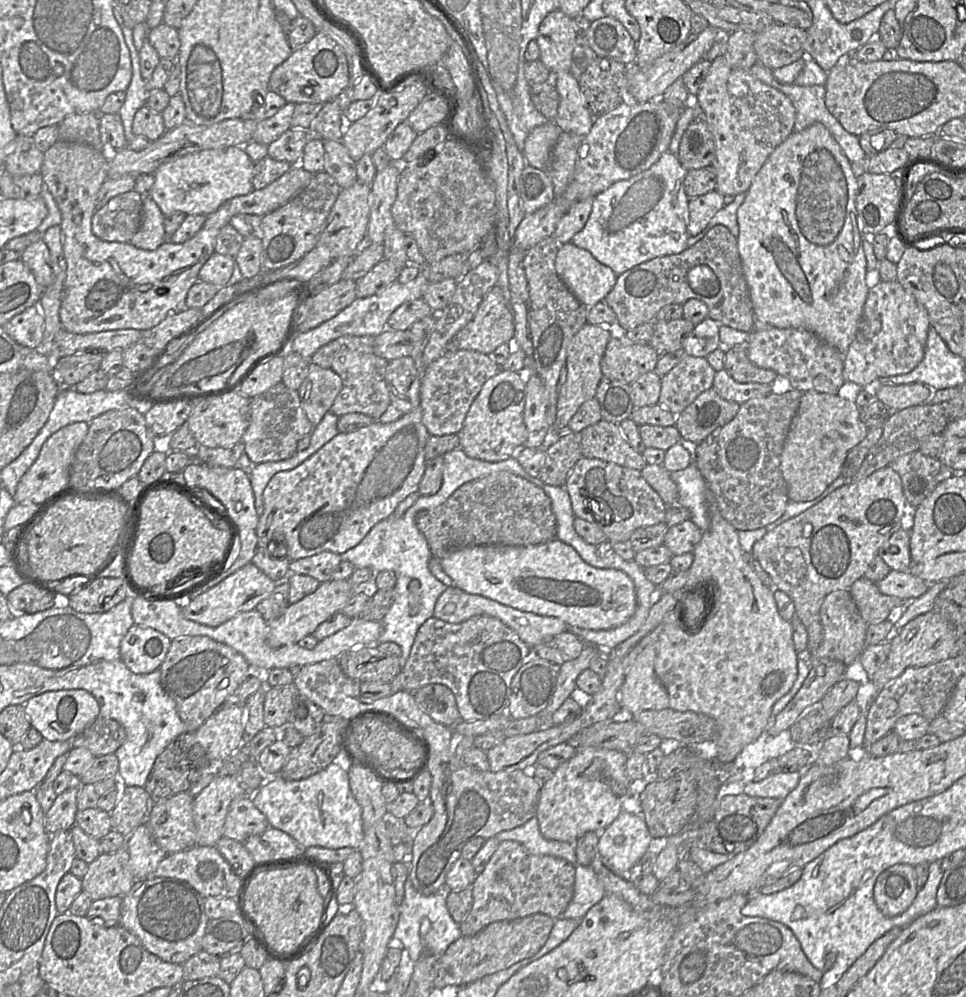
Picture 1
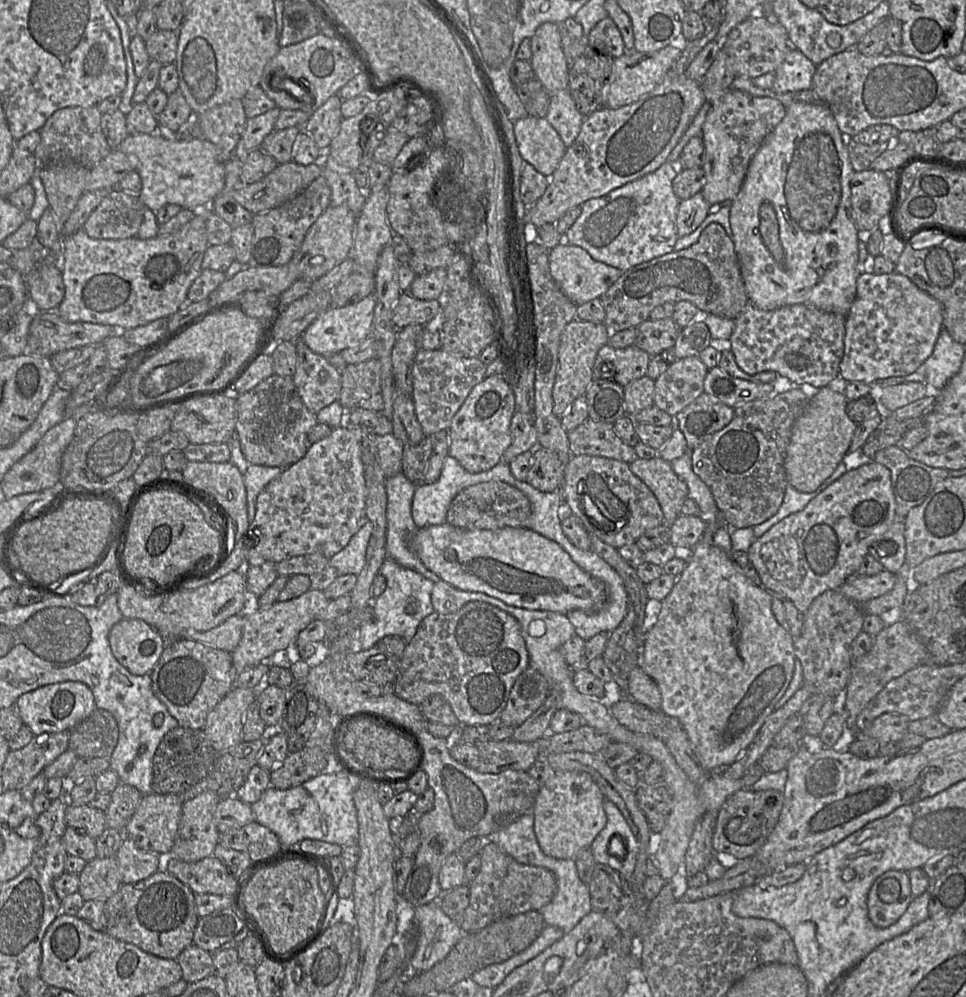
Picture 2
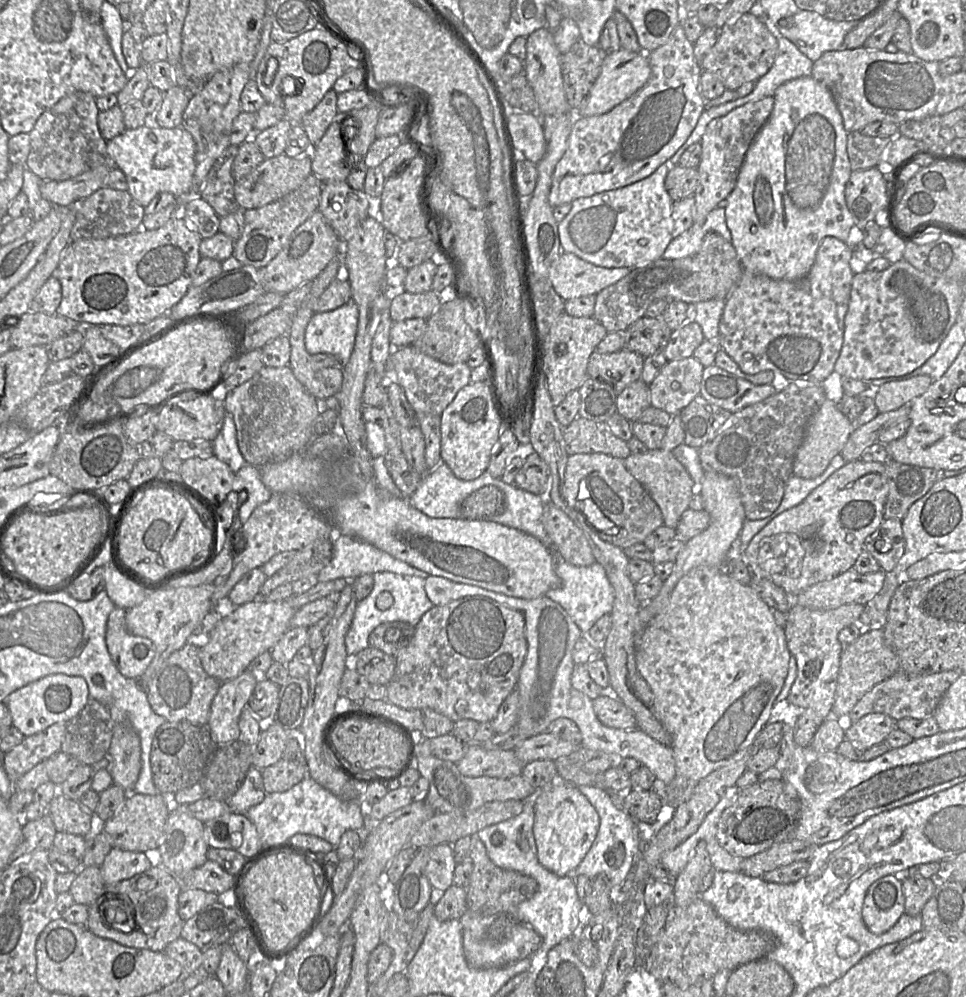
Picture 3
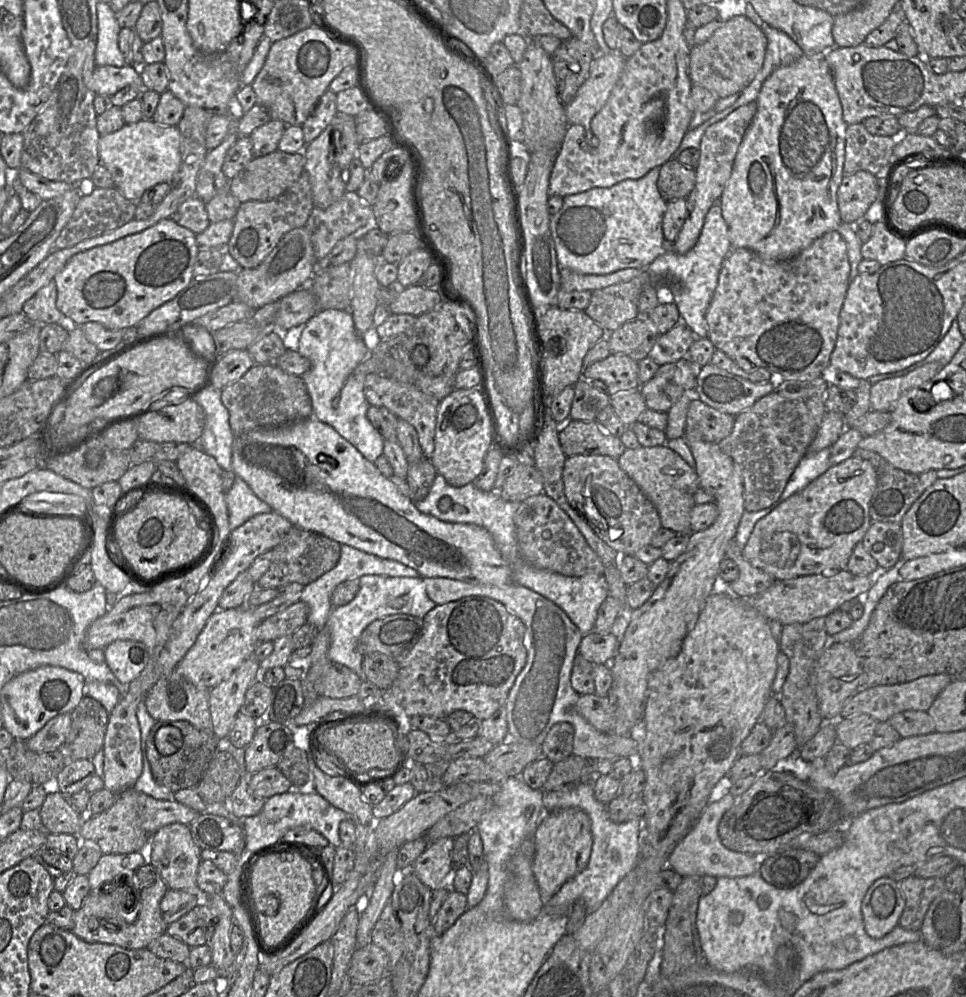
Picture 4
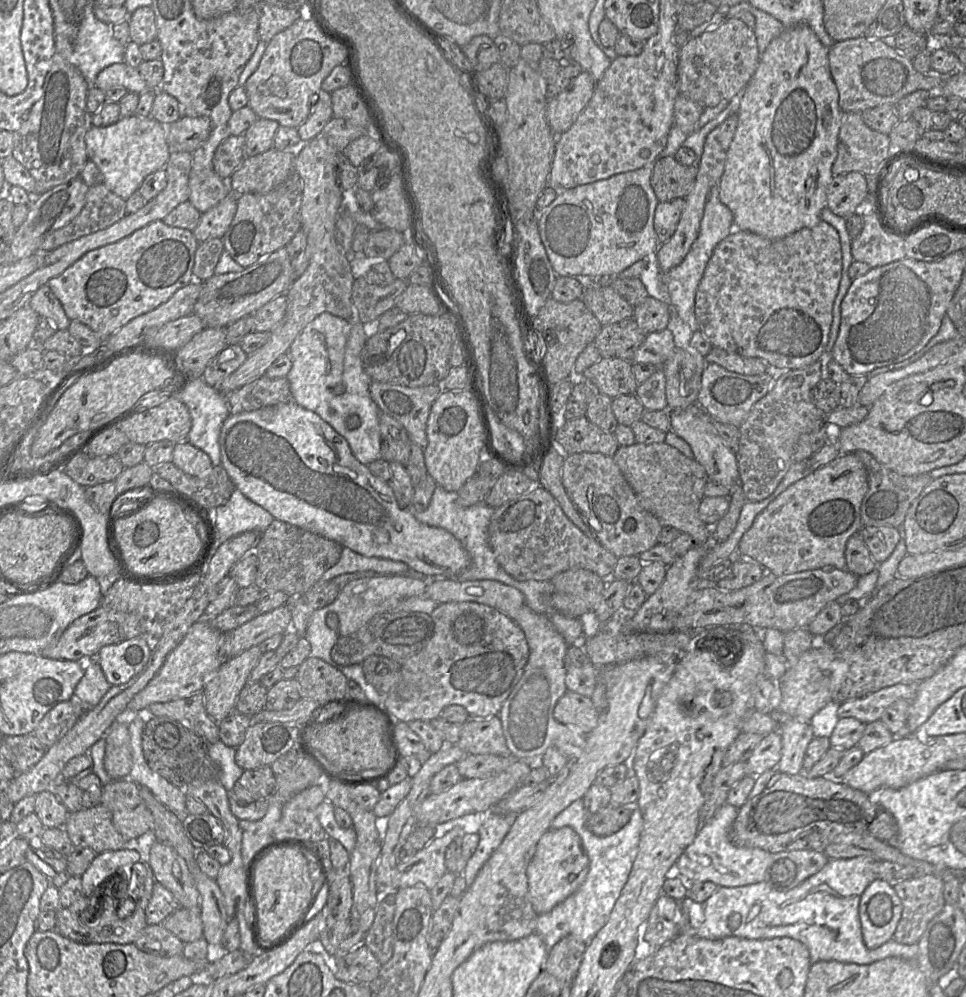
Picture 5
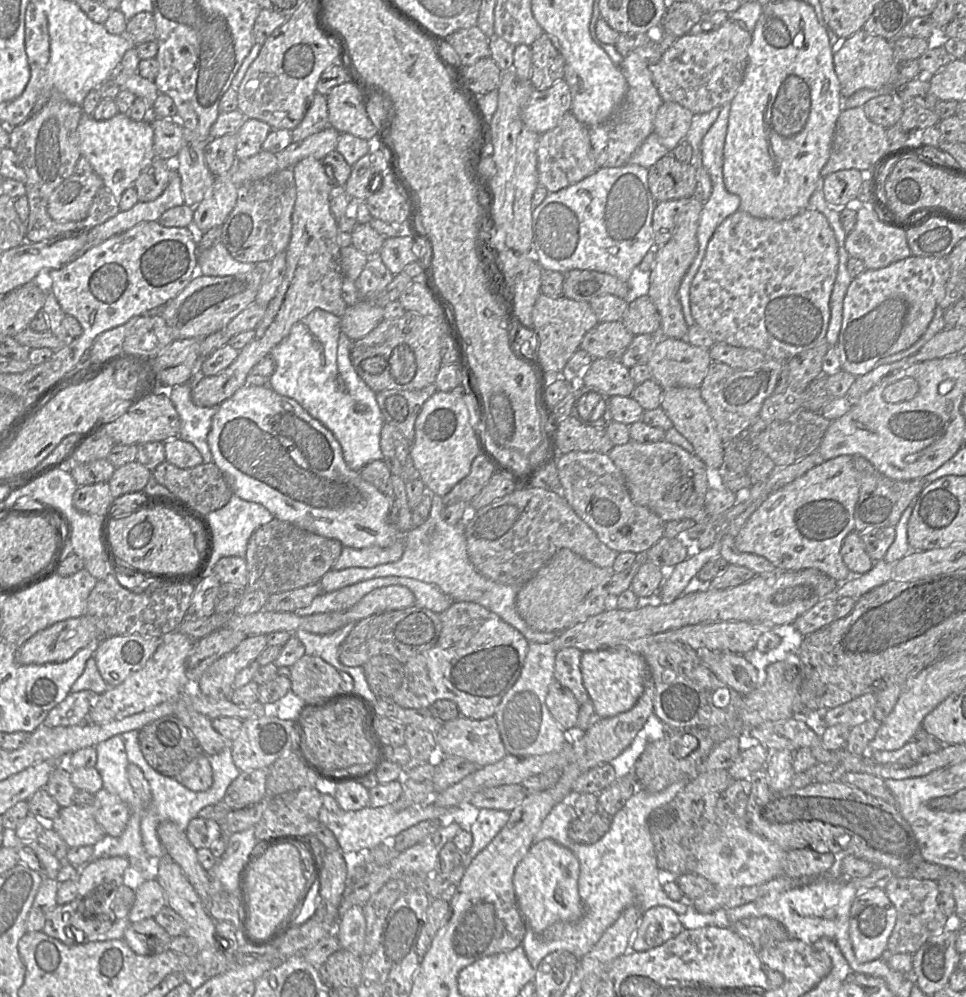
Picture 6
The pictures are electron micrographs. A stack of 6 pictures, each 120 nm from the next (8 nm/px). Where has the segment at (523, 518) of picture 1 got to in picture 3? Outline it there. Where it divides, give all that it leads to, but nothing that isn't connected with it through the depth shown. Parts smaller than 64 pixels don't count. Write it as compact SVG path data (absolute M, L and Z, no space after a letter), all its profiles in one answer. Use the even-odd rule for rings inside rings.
M494 485L484 486L463 500L460 517L470 520L492 520L506 509L503 492Z

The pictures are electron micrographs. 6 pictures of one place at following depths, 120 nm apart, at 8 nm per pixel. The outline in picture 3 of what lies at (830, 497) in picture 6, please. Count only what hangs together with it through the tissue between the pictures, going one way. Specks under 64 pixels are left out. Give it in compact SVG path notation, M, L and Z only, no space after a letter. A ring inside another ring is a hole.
M862 459L846 462L799 504L781 512L742 549L753 577L769 579L794 597L809 586L852 568L864 540L884 520L885 468Z

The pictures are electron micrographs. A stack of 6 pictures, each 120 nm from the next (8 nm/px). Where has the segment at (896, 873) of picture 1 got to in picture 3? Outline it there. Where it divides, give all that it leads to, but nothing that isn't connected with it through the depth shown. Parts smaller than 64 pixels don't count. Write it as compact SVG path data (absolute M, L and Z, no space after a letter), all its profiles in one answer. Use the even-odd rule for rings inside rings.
M887 875L869 886L862 905L862 919L870 932L886 932L904 913L902 879L901 875Z

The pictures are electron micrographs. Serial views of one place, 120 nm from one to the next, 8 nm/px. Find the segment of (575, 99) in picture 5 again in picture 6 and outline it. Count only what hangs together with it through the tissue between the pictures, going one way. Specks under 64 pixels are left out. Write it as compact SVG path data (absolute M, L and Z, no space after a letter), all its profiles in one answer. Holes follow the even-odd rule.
M561 79L546 90L534 90L522 108L521 119L529 130L541 135L570 112L571 102L569 86Z

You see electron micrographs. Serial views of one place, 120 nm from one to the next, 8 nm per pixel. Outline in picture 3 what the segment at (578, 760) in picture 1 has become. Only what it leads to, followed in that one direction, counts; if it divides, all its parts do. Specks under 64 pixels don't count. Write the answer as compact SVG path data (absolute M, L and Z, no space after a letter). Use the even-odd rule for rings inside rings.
M557 779L537 790L534 796L535 821L533 833L538 861L558 876L573 874L590 850L599 831L597 811L577 786Z

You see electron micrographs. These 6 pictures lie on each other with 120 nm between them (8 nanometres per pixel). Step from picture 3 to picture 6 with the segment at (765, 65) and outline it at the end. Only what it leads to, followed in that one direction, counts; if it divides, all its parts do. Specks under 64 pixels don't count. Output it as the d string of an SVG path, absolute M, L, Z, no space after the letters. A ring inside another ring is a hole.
M728 21L717 29L698 34L687 33L678 37L667 48L660 59L650 66L653 83L663 102L675 102L693 114L707 113L715 107L722 107L735 97L744 78L748 65L748 49L752 33L742 29L733 21Z

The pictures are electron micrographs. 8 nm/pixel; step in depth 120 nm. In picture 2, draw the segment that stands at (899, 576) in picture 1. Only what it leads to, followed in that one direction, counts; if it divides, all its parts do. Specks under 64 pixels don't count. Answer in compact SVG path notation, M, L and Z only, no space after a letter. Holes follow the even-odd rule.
M886 570L873 576L856 574L846 580L838 591L855 603L863 604L889 592L895 580L895 574Z

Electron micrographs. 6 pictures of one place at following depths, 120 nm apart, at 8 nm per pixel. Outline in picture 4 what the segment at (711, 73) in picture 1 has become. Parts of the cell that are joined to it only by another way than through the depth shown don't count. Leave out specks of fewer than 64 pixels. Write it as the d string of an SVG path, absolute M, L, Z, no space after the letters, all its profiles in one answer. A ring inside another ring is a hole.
M756 101L741 106L724 119L707 128L700 143L700 158L695 168L696 181L691 193L687 196L687 217L672 244L671 249L682 255L691 250L698 241L705 217L719 199L732 174L733 164L743 137L757 112Z

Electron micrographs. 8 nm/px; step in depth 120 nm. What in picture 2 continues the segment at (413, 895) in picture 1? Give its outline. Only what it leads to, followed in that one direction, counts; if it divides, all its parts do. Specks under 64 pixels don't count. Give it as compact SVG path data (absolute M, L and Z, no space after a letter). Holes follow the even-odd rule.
M439 901L414 908L414 928L417 948L410 965L417 973L442 961L464 935L460 923L442 911Z

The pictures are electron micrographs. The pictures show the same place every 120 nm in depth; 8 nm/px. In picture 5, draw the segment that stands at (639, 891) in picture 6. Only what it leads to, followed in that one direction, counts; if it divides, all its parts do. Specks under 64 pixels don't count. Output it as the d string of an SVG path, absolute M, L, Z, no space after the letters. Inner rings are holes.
M578 799L561 811L551 822L551 829L571 827L581 838L589 858L589 871L581 886L551 911L539 915L535 932L552 948L566 936L574 936L588 943L607 923L614 905L624 888L638 853L643 828L643 817L638 807L632 811L630 820L618 832L609 836L596 836L586 828L589 813L582 799Z

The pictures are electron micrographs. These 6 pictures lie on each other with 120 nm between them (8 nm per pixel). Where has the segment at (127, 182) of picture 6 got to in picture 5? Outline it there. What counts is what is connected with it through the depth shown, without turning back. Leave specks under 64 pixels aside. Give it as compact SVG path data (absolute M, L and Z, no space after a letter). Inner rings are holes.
M132 115L106 127L92 126L85 135L85 143L89 159L103 174L103 184L124 200L139 189L148 175L165 168L171 155L166 126L151 116Z

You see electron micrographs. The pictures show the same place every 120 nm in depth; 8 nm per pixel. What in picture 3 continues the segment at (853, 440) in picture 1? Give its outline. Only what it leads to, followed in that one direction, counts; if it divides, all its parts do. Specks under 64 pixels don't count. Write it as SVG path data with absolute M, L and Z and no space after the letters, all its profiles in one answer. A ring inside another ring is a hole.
M826 399L807 425L804 438L794 458L793 475L805 479L820 475L832 458L840 454L853 430L853 423L839 411L836 402Z

